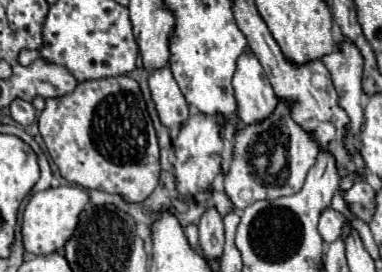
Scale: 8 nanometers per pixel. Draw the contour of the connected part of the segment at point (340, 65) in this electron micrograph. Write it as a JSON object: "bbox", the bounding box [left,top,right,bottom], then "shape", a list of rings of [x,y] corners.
{"bbox":[322,39,362,151],"shape":[[[344,39],[342,49],[332,51],[330,55],[324,55],[322,63],[332,73],[332,81],[340,93],[340,107],[344,107],[350,117],[350,127],[348,127],[350,135],[346,139],[346,147],[350,151],[358,151],[356,135],[360,133],[360,125],[362,125],[362,109],[360,109],[362,55],[354,47],[354,43],[346,43],[346,39]]]}

